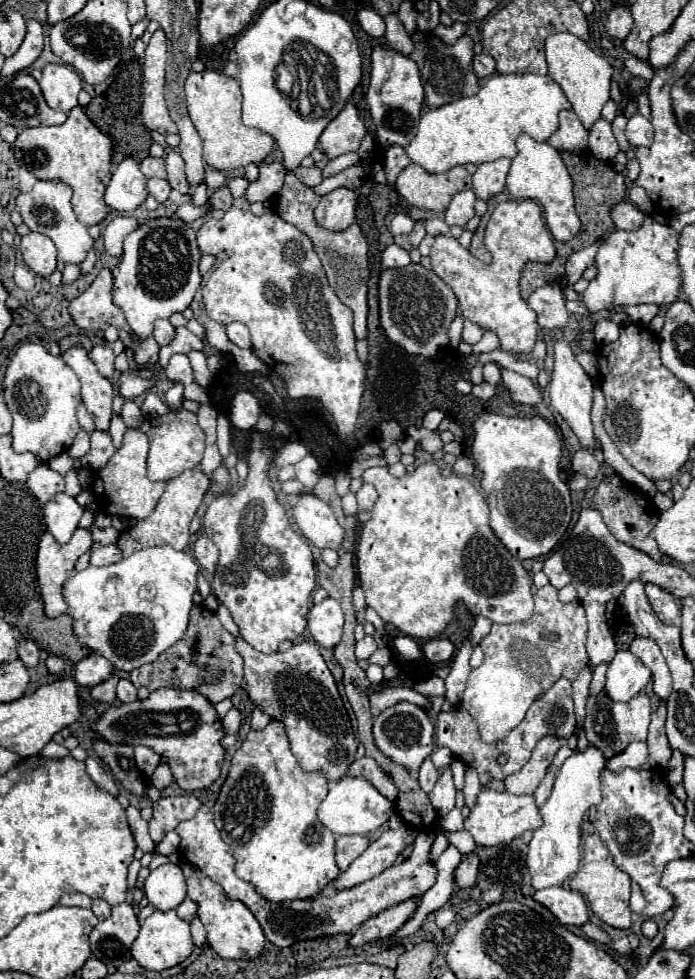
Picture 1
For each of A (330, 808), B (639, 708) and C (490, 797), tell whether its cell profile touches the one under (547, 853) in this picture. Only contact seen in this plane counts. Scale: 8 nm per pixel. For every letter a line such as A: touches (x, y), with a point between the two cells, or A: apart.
A: apart
B: touches (599, 751)
C: touches (542, 820)

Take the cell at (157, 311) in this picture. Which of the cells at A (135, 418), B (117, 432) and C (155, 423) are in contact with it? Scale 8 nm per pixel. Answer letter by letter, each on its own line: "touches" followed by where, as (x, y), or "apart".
A: apart
B: apart
C: apart

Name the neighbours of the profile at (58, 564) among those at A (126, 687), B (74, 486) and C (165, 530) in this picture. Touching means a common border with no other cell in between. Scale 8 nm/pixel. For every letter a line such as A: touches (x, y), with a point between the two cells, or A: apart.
A: apart
B: apart
C: apart

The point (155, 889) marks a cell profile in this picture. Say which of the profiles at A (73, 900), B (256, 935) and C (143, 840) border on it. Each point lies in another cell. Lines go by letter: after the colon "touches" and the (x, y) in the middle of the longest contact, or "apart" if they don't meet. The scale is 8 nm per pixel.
A: apart
B: touches (184, 880)
C: apart

